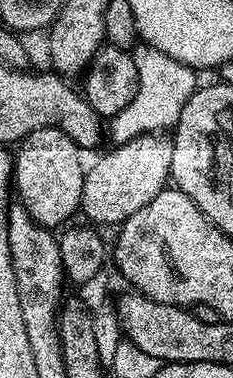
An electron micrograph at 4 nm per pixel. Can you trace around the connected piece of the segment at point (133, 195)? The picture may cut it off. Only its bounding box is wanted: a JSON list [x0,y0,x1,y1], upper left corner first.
[79,133,172,228]

